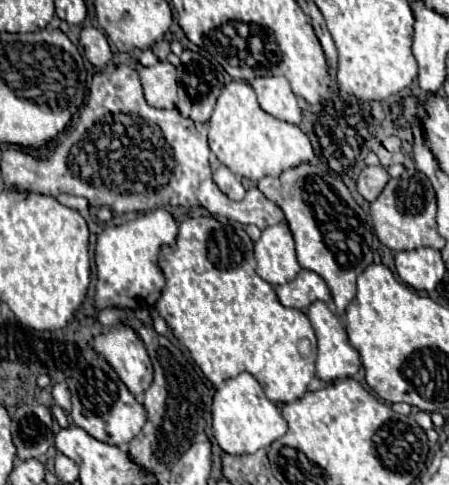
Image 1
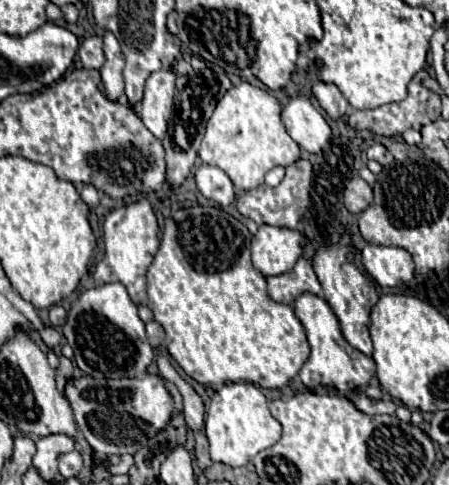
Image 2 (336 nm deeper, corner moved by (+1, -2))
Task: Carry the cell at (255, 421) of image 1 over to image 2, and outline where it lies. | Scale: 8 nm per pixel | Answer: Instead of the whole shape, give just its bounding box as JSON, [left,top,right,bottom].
[205,381,281,467]

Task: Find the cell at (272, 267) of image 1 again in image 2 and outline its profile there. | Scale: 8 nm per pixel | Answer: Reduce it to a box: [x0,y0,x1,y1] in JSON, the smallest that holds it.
[251,225,301,277]

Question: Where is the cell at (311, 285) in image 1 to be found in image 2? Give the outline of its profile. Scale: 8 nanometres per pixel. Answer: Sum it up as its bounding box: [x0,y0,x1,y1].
[267,257,321,305]

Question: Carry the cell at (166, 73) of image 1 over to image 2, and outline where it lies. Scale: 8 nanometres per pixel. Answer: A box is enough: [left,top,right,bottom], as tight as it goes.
[141,71,175,139]

